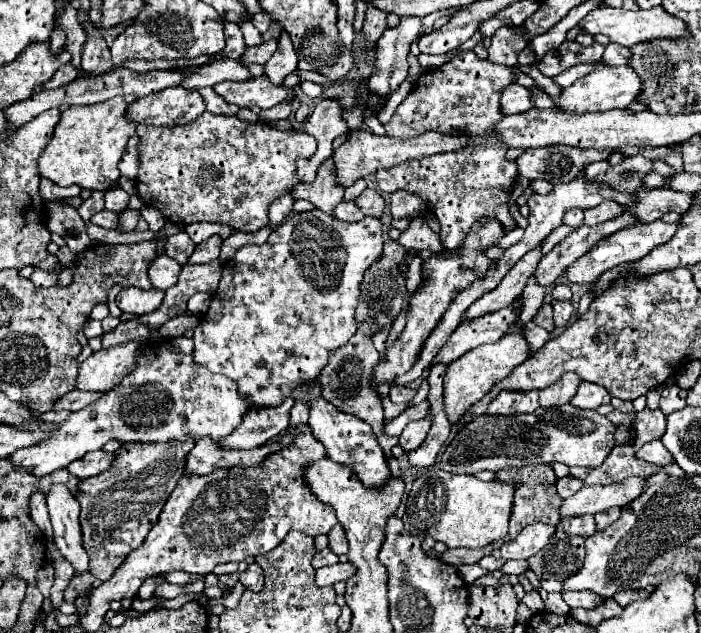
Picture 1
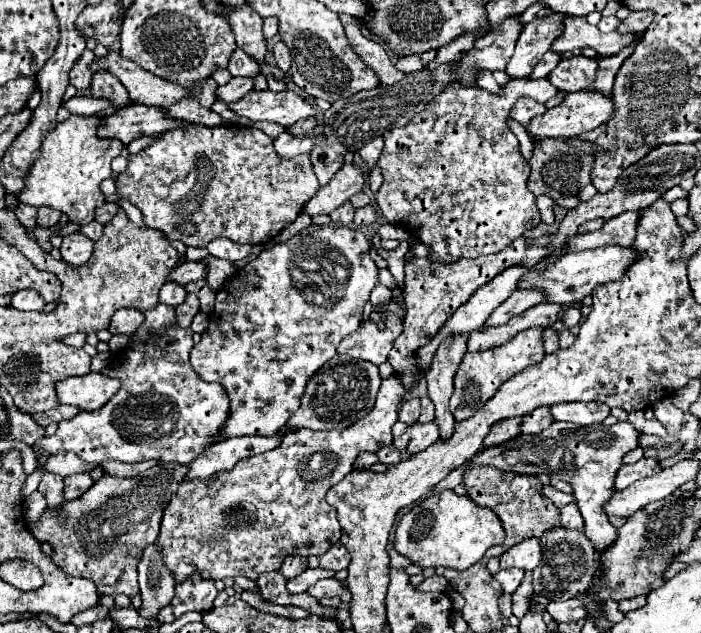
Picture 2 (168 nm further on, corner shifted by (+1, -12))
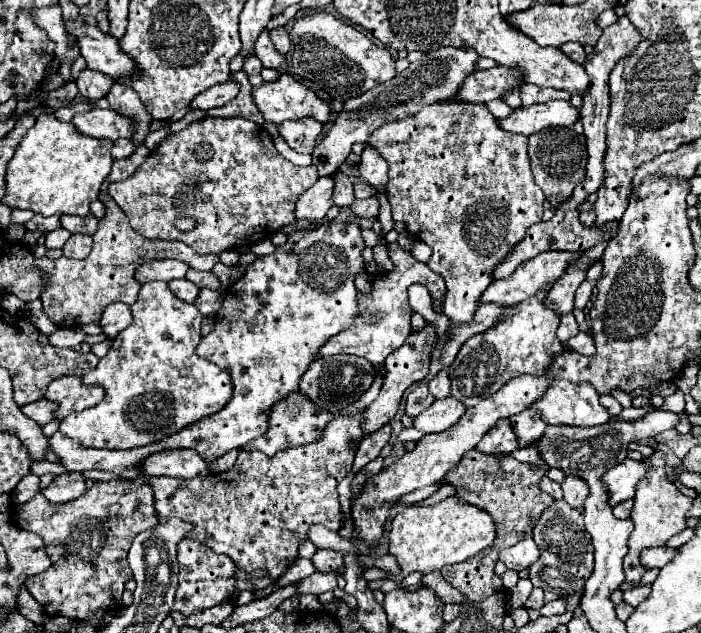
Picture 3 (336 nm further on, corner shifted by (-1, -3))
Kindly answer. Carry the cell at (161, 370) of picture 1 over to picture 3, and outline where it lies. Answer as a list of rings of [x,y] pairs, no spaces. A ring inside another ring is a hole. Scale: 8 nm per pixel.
[[[167,283],[141,285],[131,313],[133,323],[111,341],[109,353],[81,379],[101,385],[105,389],[103,401],[65,417],[59,425],[61,433],[85,447],[133,449],[155,443],[221,411],[233,393],[229,373],[195,353],[203,315],[195,305],[177,299]]]

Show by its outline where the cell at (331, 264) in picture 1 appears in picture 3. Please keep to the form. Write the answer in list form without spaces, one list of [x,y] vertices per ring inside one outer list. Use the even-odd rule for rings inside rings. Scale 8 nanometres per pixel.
[[[329,223],[329,225],[321,225],[321,227],[315,229],[315,231],[297,231],[297,233],[289,235],[289,241],[287,241],[285,245],[277,247],[275,253],[271,253],[271,255],[263,255],[263,257],[259,257],[255,263],[251,263],[251,265],[247,267],[243,279],[239,279],[237,283],[233,283],[233,285],[227,289],[227,299],[229,299],[229,301],[225,301],[223,307],[221,307],[221,311],[215,315],[215,329],[213,329],[207,337],[203,337],[201,343],[199,343],[199,347],[197,347],[197,355],[201,355],[201,357],[209,359],[211,363],[219,365],[221,369],[229,371],[231,381],[233,381],[233,395],[231,395],[229,403],[227,403],[219,413],[215,413],[213,417],[205,417],[205,419],[201,419],[201,421],[197,421],[197,423],[185,427],[185,429],[179,431],[177,435],[171,435],[171,437],[161,439],[161,441],[157,441],[157,443],[151,443],[151,445],[145,445],[145,447],[137,447],[137,449],[127,449],[127,451],[87,449],[87,447],[83,447],[81,443],[73,441],[71,437],[63,435],[61,431],[57,431],[57,433],[49,439],[49,445],[51,445],[53,451],[61,457],[61,463],[63,463],[69,471],[81,471],[81,473],[83,473],[83,471],[87,471],[87,469],[111,471],[111,457],[123,457],[123,459],[131,459],[131,461],[135,459],[135,463],[123,463],[123,467],[129,467],[129,469],[131,469],[131,467],[137,465],[137,459],[143,459],[145,455],[151,455],[151,453],[157,453],[157,451],[163,451],[163,449],[195,449],[195,451],[203,457],[203,461],[211,463],[211,461],[219,459],[221,455],[225,455],[227,451],[231,451],[231,449],[239,449],[239,447],[243,447],[247,441],[257,439],[257,435],[263,435],[263,433],[265,433],[265,427],[267,427],[267,421],[269,421],[269,407],[273,407],[273,403],[277,403],[277,399],[283,399],[283,395],[289,395],[291,391],[297,391],[297,389],[299,389],[297,383],[299,383],[301,375],[307,371],[309,363],[315,359],[317,351],[327,343],[327,339],[331,339],[333,335],[337,335],[339,331],[343,331],[343,327],[349,327],[349,323],[353,323],[353,319],[357,317],[357,289],[355,289],[353,279],[355,279],[357,271],[361,271],[361,269],[365,267],[365,261],[363,261],[363,257],[361,257],[361,251],[363,251],[363,249],[365,249],[365,243],[363,243],[363,239],[361,239],[359,225],[355,225],[355,223]]]

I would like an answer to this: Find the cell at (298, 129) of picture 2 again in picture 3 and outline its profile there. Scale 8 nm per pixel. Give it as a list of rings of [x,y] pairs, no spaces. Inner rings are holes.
[[[299,119],[299,121],[285,121],[277,125],[279,135],[285,139],[289,147],[297,153],[313,153],[317,139],[323,135],[323,125],[315,119]]]

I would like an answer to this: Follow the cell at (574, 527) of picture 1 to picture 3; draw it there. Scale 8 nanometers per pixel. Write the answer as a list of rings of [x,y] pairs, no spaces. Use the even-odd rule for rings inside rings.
[[[567,475],[563,481],[561,481],[561,489],[565,493],[565,501],[571,505],[571,507],[583,507],[587,495],[589,495],[589,485],[577,477],[577,475]]]

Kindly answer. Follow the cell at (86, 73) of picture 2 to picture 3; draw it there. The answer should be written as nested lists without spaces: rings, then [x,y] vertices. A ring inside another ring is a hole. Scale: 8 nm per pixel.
[[[85,69],[81,71],[79,79],[77,79],[77,87],[79,87],[79,93],[89,99],[91,103],[95,103],[97,99],[103,99],[109,89],[113,85],[113,79],[109,75],[101,75],[97,71],[91,71],[91,69]]]

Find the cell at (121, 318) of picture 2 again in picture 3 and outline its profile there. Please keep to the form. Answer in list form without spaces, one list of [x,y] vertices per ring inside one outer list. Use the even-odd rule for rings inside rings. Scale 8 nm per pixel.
[[[111,303],[105,307],[99,325],[107,339],[115,339],[131,321],[131,309],[125,303]]]

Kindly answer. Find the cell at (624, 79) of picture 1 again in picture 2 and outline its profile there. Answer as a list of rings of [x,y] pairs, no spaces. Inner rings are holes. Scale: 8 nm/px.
[[[583,90],[583,92],[571,92],[563,98],[563,102],[551,110],[547,110],[541,116],[535,116],[531,120],[531,124],[527,126],[527,132],[539,138],[571,138],[571,136],[579,136],[583,132],[595,130],[597,126],[601,126],[603,122],[607,122],[615,112],[615,104],[613,98],[609,94],[603,92],[593,92],[593,90]]]

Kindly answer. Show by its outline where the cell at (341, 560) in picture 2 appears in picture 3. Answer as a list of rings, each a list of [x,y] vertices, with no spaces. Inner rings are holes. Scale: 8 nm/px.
[[[321,549],[311,557],[311,563],[319,573],[335,573],[343,565],[341,555],[335,555],[335,551],[321,551]]]

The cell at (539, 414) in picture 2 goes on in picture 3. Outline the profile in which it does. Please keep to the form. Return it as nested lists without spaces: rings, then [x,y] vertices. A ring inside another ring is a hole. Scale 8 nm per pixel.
[[[525,409],[513,417],[509,417],[511,427],[517,435],[517,443],[519,447],[529,447],[531,443],[539,441],[545,435],[545,423],[541,423],[541,415],[537,415],[537,411],[533,409]]]

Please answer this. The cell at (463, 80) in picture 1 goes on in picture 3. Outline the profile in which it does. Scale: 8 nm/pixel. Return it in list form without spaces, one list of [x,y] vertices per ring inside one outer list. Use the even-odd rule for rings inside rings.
[[[435,103],[423,107],[417,115],[385,123],[373,131],[367,141],[389,163],[387,197],[391,203],[393,219],[405,223],[407,231],[433,249],[429,267],[443,275],[447,283],[447,297],[443,313],[453,325],[473,319],[473,311],[479,305],[477,299],[493,281],[495,267],[523,241],[527,229],[541,221],[543,215],[543,191],[535,185],[529,155],[527,137],[501,131],[497,119],[485,105],[471,103]]]

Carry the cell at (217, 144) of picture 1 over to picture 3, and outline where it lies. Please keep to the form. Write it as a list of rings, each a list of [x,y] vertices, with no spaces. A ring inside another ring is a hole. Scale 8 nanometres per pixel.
[[[207,117],[203,123],[191,123],[183,131],[169,135],[131,177],[119,183],[111,183],[109,195],[125,211],[131,227],[145,239],[181,241],[193,247],[199,255],[219,255],[233,247],[249,247],[257,241],[269,239],[281,227],[293,223],[299,195],[307,191],[317,181],[317,177],[319,175],[313,165],[297,167],[277,155],[269,133],[253,121],[241,117]],[[181,217],[193,219],[195,227],[191,231],[179,231],[175,221]]]

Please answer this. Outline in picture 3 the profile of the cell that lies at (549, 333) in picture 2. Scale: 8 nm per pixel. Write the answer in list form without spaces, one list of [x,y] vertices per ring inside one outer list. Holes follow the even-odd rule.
[[[573,313],[563,315],[563,317],[561,317],[561,325],[559,325],[559,329],[557,329],[557,337],[559,337],[559,341],[565,343],[567,339],[575,337],[577,333],[579,333],[579,325],[577,325],[575,315],[573,315]]]

